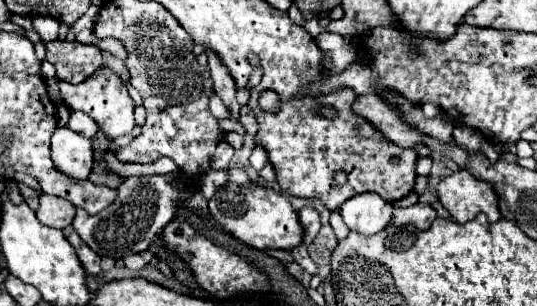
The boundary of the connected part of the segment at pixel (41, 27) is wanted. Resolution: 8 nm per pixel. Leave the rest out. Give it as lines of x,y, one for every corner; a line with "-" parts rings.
40,16
40,18
34,18
32,20
36,32
42,36
44,42
50,42
50,40
56,40
58,38
58,20
54,18
48,18
48,16

